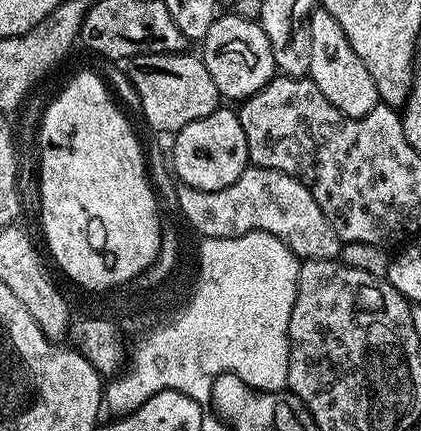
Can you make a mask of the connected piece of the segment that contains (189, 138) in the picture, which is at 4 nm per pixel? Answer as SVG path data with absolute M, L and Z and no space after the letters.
M219 107L204 119L194 121L175 133L170 164L178 178L188 176L187 187L221 191L234 184L250 164L249 142L237 111Z

